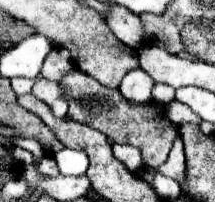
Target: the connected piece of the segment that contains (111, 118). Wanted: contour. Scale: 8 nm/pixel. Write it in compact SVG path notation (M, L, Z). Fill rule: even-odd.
M73 69L59 81L63 95L69 103L67 117L73 121L79 121L83 125L89 125L101 133L105 133L113 143L133 145L141 151L145 167L157 169L161 163L165 163L169 149L173 145L173 139L177 137L177 129L169 125L169 119L161 115L153 115L153 105L133 105L129 103L117 89L107 89L101 83L97 83L93 77Z

